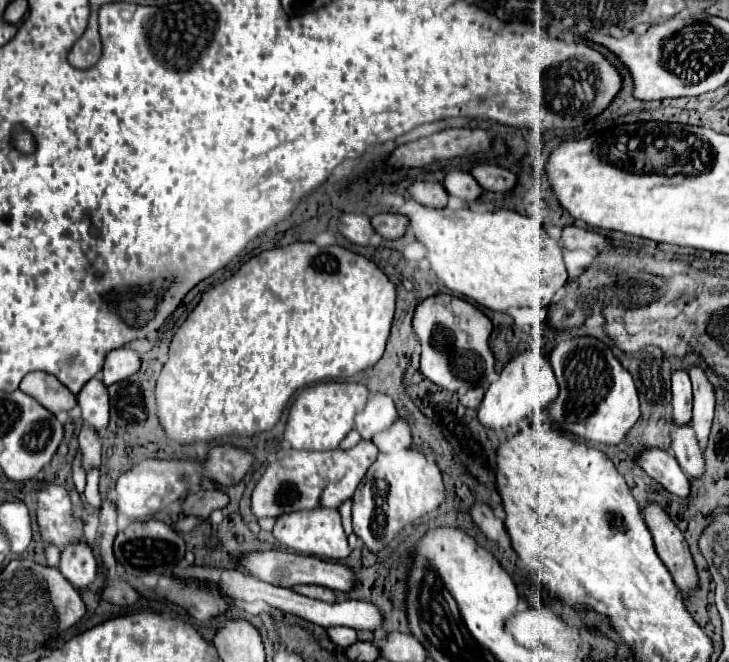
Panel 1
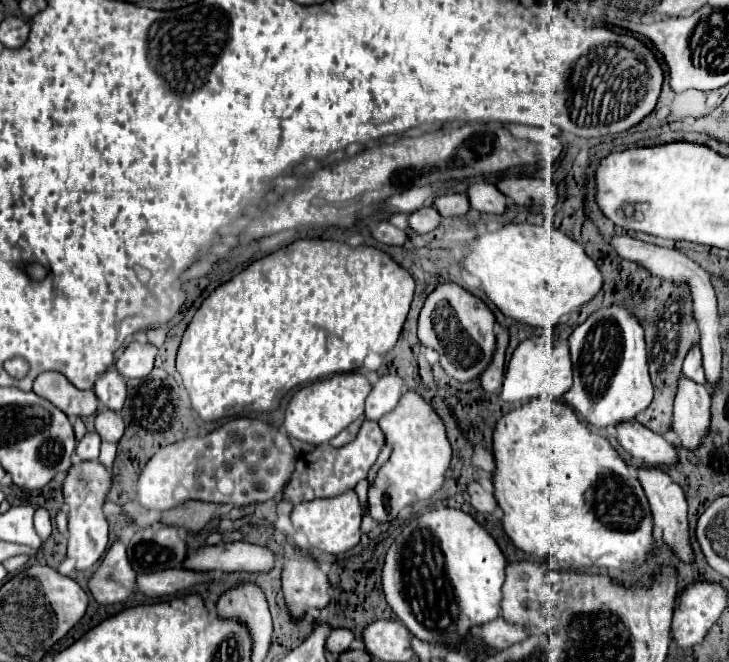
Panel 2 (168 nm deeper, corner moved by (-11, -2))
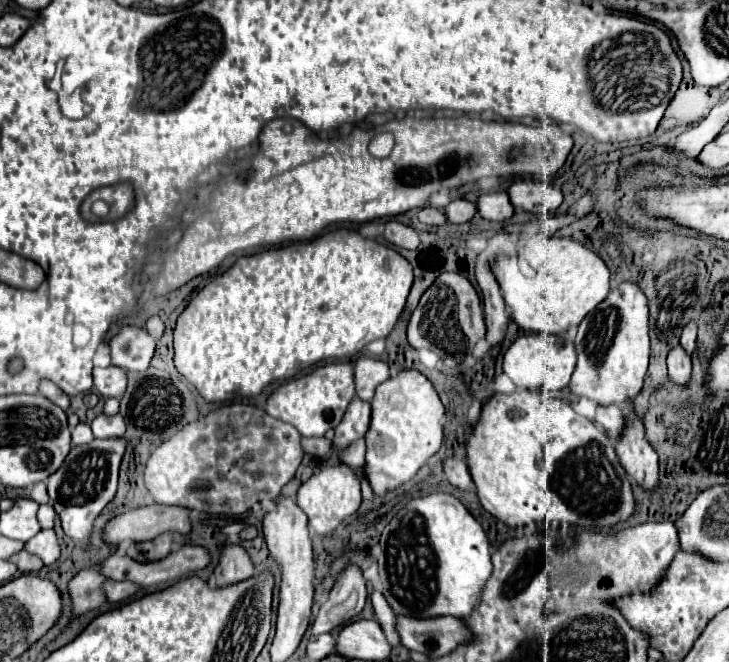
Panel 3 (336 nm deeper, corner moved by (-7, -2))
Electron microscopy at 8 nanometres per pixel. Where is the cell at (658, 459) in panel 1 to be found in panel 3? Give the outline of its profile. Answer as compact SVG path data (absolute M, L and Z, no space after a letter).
M610 405L610 407L604 407L604 409L598 409L596 411L596 421L606 429L608 437L612 441L620 439L622 431L624 431L624 417L622 417L622 409L620 405Z

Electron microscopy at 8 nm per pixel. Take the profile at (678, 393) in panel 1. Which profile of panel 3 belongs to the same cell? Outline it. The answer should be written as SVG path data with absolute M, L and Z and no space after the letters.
M688 323L686 327L684 327L684 331L682 331L682 337L680 337L680 345L684 347L684 351L686 353L694 353L694 349L696 349L696 331L698 331L698 327L696 327L696 323Z

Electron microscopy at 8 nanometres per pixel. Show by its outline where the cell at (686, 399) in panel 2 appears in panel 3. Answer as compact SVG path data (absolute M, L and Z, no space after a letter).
M678 345L668 353L668 377L676 385L686 385L688 377L692 375L692 361L690 355Z

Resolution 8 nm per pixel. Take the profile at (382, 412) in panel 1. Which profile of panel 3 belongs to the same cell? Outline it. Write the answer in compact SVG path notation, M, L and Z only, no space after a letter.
M360 357L354 365L354 377L356 377L356 395L362 401L370 403L376 393L376 387L390 379L390 369L384 361Z

